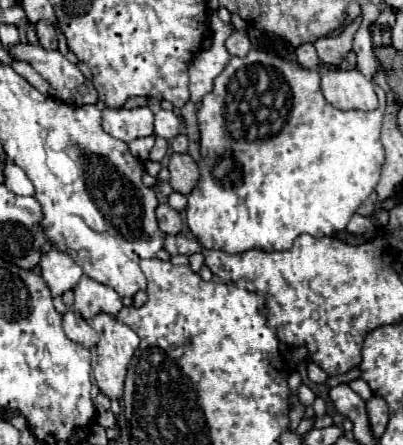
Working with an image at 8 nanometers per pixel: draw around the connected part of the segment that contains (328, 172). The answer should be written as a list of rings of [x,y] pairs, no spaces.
[[[252,49],[246,57],[232,57],[226,65],[226,69],[214,79],[214,89],[202,97],[200,109],[198,109],[198,127],[200,127],[200,183],[196,191],[190,193],[186,207],[186,223],[190,233],[196,237],[196,241],[204,249],[222,249],[228,253],[242,253],[248,249],[262,249],[262,251],[286,251],[292,247],[294,239],[302,233],[308,233],[312,237],[326,237],[334,235],[338,231],[344,231],[350,217],[356,213],[356,209],[362,205],[362,201],[374,191],[380,169],[384,163],[384,147],[380,143],[380,129],[382,129],[382,117],[386,109],[386,93],[376,83],[372,82],[378,96],[379,107],[376,111],[364,113],[364,111],[338,111],[334,109],[320,91],[320,73],[316,69],[306,69],[298,64],[280,59],[278,55]]]

